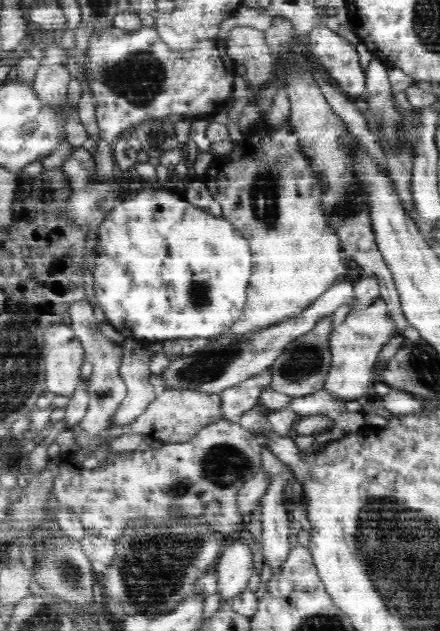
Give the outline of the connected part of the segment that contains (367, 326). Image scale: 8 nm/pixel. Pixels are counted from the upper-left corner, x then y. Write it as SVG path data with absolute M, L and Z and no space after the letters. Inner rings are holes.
M378 297L369 306L351 311L342 323L331 333L329 348L331 351L331 369L325 380L324 391L333 398L348 402L362 400L372 387L371 380L378 354L390 339L398 333L394 322L390 320L386 302Z

